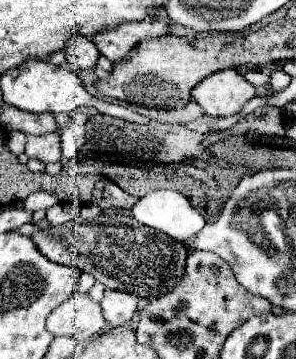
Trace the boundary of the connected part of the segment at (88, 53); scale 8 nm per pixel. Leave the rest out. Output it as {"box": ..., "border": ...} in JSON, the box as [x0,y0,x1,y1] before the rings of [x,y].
{"box":[64,36,99,69],"border":[[[73,36],[67,42],[64,52],[69,63],[76,69],[95,68],[97,58],[99,58],[97,46],[85,36]]]}

